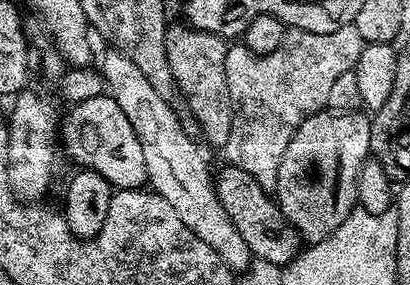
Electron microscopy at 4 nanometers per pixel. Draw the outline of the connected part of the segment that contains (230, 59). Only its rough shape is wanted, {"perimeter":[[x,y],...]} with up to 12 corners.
{"perimeter":[[355,23],[226,54],[233,168],[275,193],[298,126],[365,43]]}

